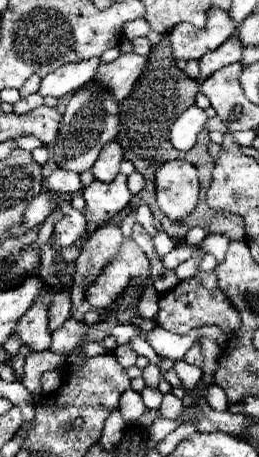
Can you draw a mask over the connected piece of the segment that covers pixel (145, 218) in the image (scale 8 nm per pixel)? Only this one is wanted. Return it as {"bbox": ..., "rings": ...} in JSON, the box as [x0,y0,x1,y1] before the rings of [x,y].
{"bbox":[136,205,157,236],"rings":[[[140,205],[137,208],[136,222],[140,223],[151,236],[155,236],[157,228],[154,225],[152,213],[147,205]]]}

